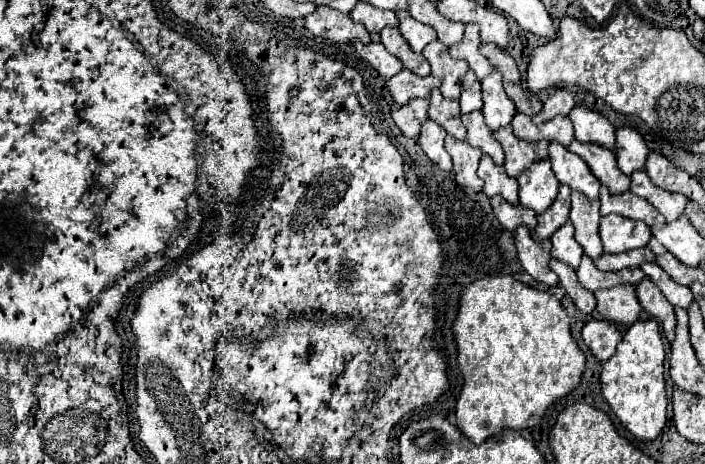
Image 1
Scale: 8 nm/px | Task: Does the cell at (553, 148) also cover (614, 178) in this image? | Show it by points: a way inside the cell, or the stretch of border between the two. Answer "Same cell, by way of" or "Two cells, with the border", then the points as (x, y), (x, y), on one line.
Two cells, with the border (567, 146), (572, 153), (579, 155), (586, 161), (587, 166), (590, 167), (598, 181), (601, 181), (601, 184)

